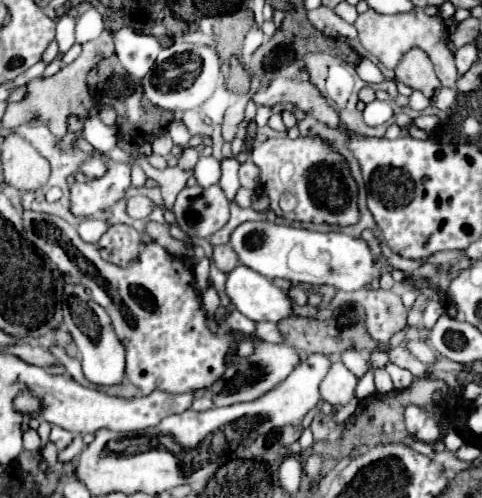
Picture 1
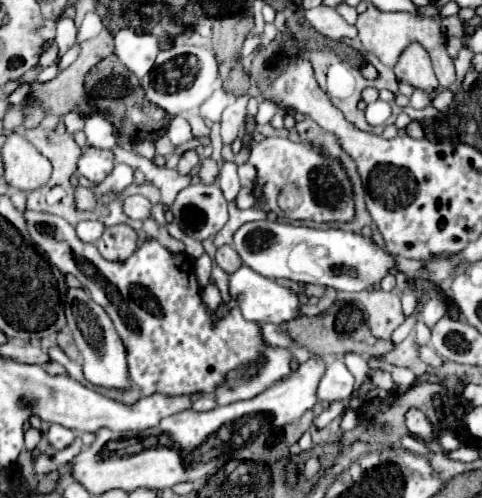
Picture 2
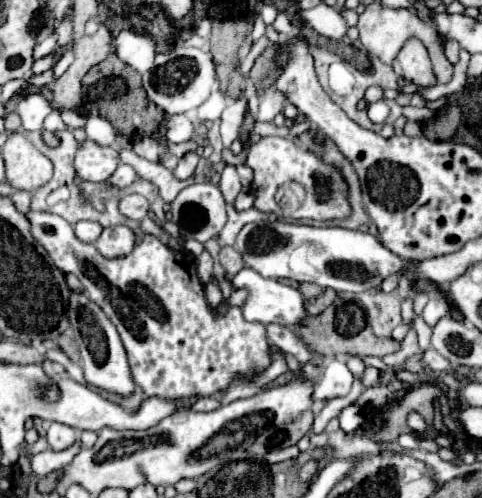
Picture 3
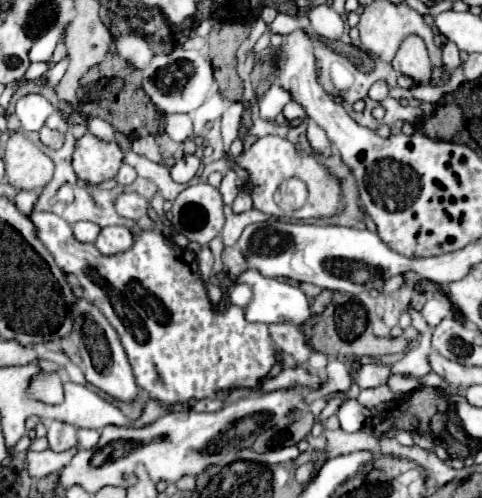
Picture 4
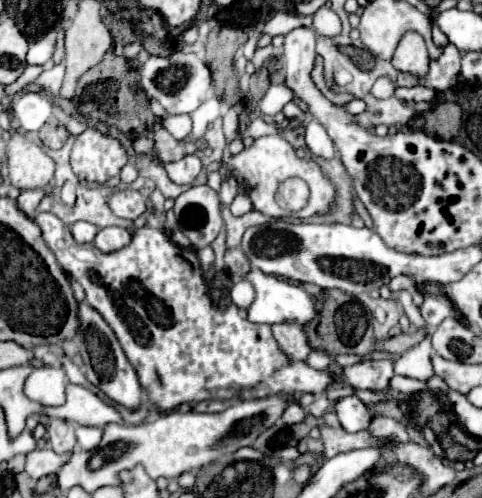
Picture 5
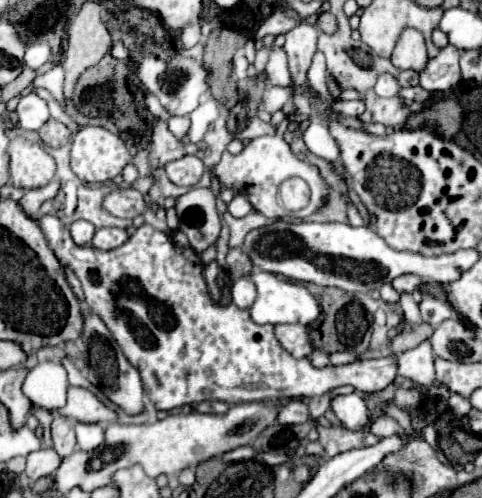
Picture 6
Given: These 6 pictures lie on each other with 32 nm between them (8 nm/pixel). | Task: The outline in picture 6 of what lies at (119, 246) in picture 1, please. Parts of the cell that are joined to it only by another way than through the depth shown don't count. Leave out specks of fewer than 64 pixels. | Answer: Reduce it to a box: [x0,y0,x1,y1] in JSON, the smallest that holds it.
[92,228,130,250]

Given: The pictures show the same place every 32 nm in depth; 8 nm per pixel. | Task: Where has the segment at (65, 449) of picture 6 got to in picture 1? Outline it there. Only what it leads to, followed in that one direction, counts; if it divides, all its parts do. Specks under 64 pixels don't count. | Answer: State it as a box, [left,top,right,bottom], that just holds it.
[50,426,74,450]

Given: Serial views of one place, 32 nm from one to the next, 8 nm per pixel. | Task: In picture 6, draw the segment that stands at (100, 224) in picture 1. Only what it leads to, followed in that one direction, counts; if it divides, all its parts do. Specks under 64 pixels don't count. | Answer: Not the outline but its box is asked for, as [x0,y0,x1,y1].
[70,220,96,244]

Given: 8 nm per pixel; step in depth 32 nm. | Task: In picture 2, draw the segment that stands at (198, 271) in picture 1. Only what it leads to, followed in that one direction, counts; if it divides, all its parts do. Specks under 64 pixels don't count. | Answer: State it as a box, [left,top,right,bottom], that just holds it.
[196,254,212,288]

